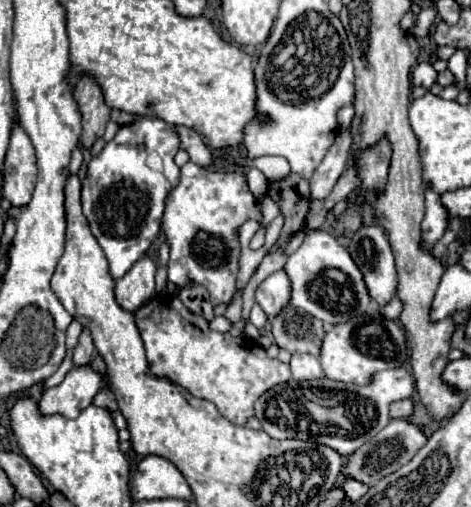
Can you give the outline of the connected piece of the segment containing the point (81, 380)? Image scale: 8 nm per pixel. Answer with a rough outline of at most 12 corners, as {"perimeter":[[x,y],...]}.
{"perimeter":[[91,364],[73,366],[45,390],[43,414],[77,418],[107,384]]}

